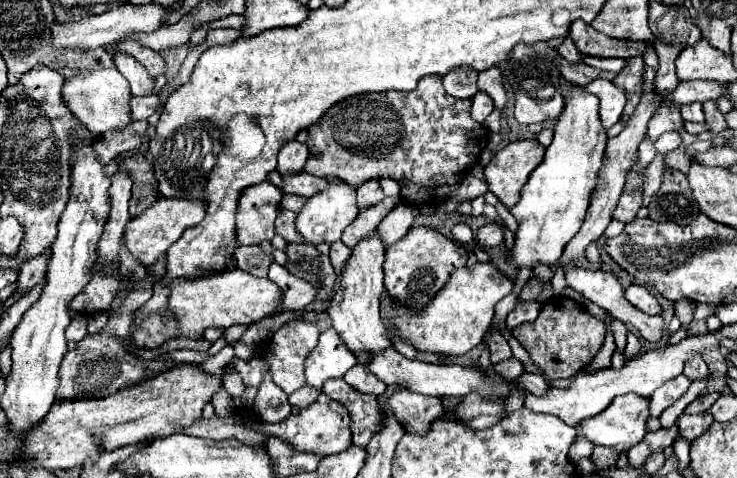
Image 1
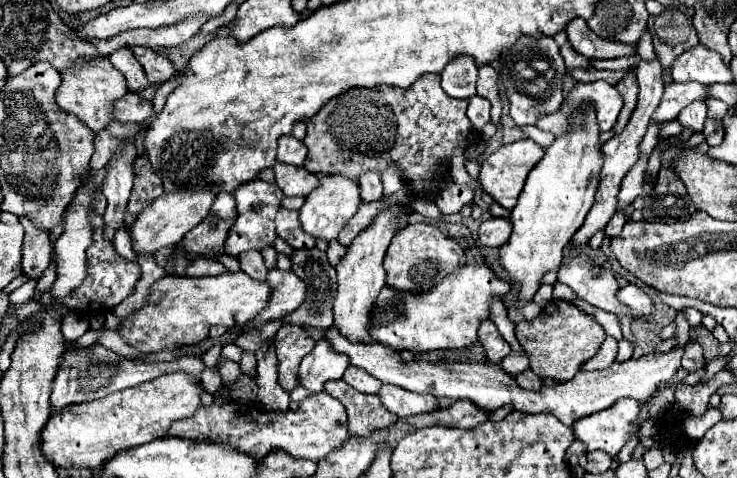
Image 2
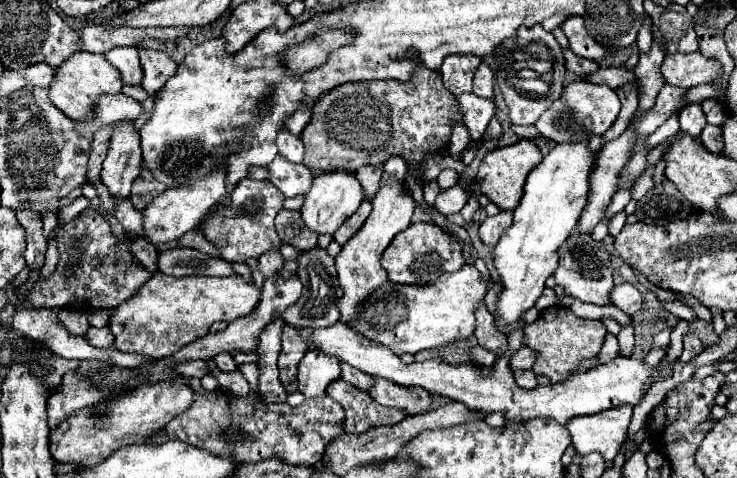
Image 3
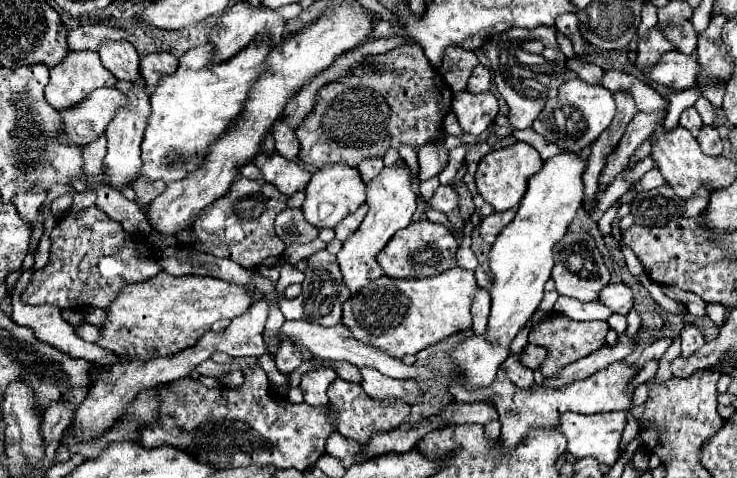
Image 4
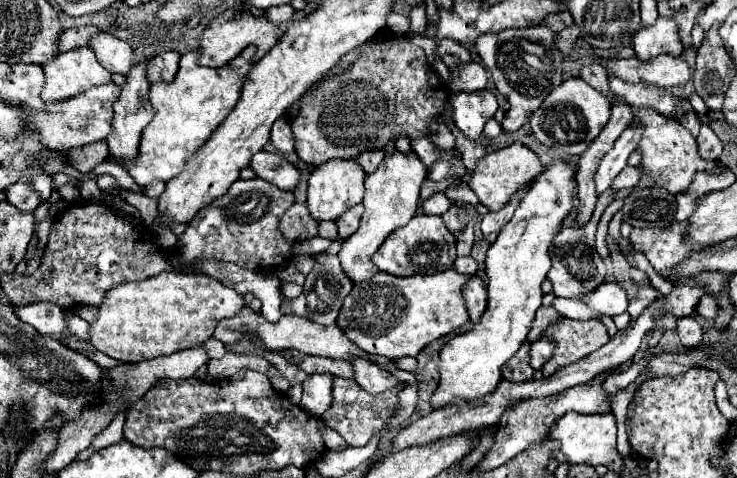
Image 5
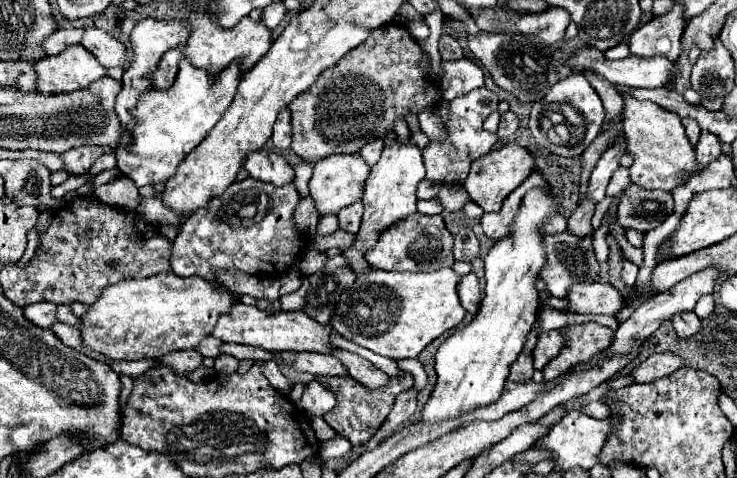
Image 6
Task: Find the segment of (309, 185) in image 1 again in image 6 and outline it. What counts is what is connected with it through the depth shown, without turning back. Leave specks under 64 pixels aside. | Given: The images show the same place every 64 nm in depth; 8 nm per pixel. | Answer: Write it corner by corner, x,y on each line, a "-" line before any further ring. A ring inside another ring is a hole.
268,150
248,152
244,160
244,170
248,172
250,178
270,182
274,186
284,186
294,180
292,166
280,154

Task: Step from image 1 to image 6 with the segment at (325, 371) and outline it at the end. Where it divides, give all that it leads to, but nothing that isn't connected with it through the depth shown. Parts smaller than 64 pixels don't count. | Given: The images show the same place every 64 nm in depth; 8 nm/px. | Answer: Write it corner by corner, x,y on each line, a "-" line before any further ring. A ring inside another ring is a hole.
318,380
306,384
306,390
304,390
302,400
300,400
300,408
302,408
308,416
324,416
324,414
330,412
334,406
336,406
334,394
328,392

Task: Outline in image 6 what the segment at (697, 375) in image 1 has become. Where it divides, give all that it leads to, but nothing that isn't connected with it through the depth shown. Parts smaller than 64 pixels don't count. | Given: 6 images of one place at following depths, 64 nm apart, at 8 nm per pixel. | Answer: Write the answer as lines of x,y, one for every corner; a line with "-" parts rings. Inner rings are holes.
694,312
674,314
670,318
670,322
672,322
672,326
674,326
674,330
676,330
676,334
680,338
690,338
690,336
694,336
702,328
702,322
700,322
700,318

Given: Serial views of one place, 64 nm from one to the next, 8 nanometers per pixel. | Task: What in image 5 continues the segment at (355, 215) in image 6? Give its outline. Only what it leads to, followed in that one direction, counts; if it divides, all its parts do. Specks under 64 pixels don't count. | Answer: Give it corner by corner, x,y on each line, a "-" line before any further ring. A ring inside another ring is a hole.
362,204
352,206
352,210
346,210
346,212
338,218
338,222
336,222
336,224
338,224
338,236
342,236
342,238
352,236
352,234
358,230
362,212
364,212
364,206
362,206

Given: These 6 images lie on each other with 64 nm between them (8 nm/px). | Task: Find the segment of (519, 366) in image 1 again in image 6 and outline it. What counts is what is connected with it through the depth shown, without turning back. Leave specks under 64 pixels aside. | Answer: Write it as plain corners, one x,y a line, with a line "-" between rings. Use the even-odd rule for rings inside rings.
548,330
542,332
538,338
538,344
532,352
534,356
534,368
542,370
546,366
546,362
550,362
556,354
560,354
560,350
566,346
566,334
564,330

